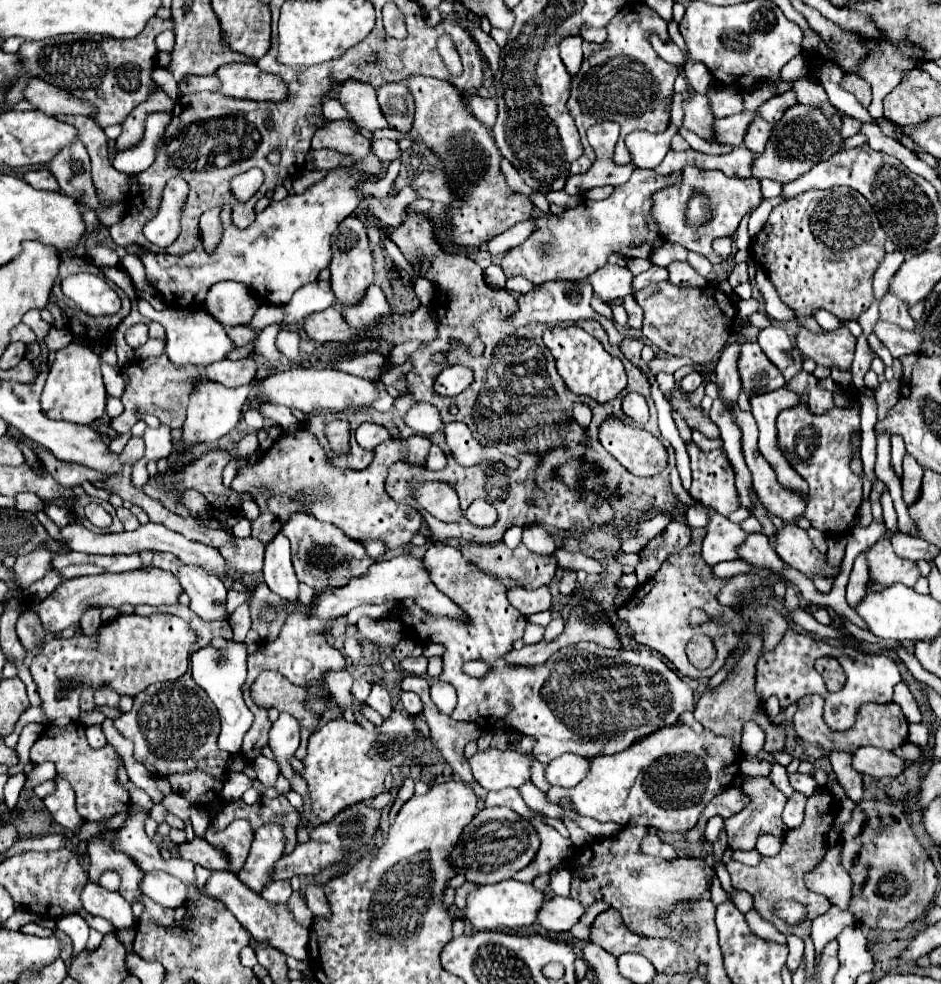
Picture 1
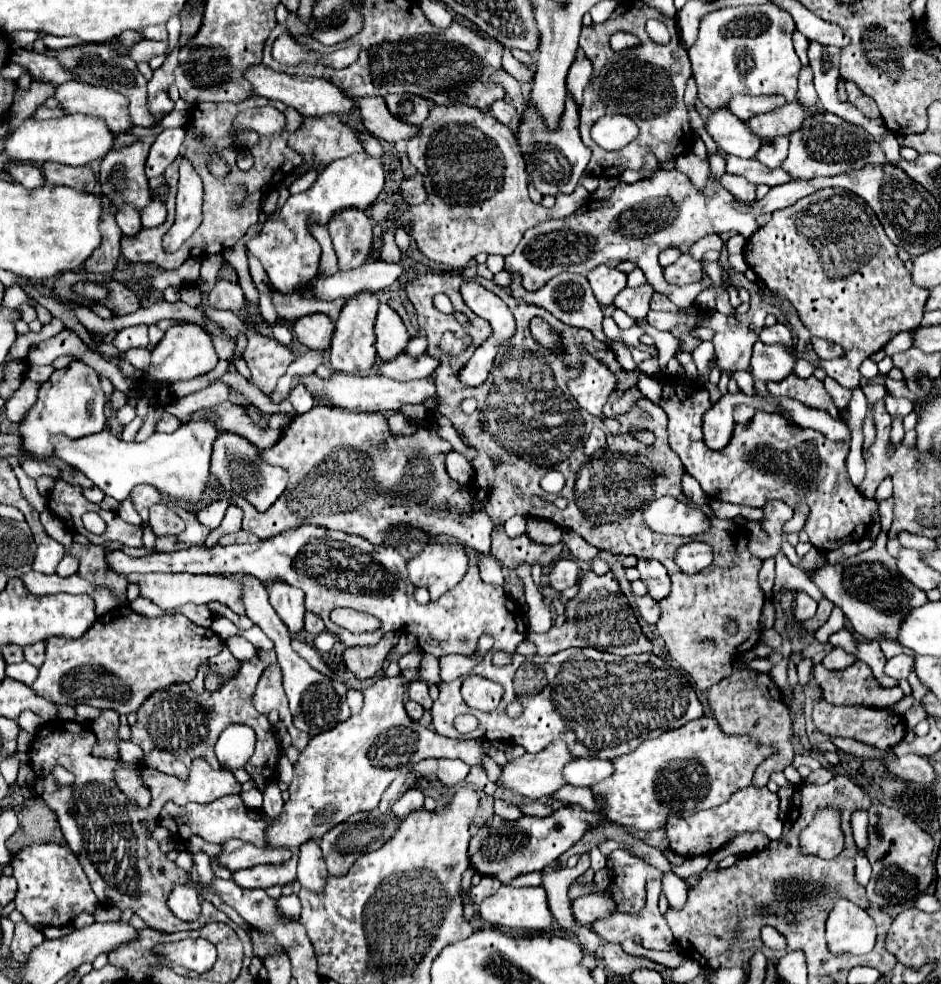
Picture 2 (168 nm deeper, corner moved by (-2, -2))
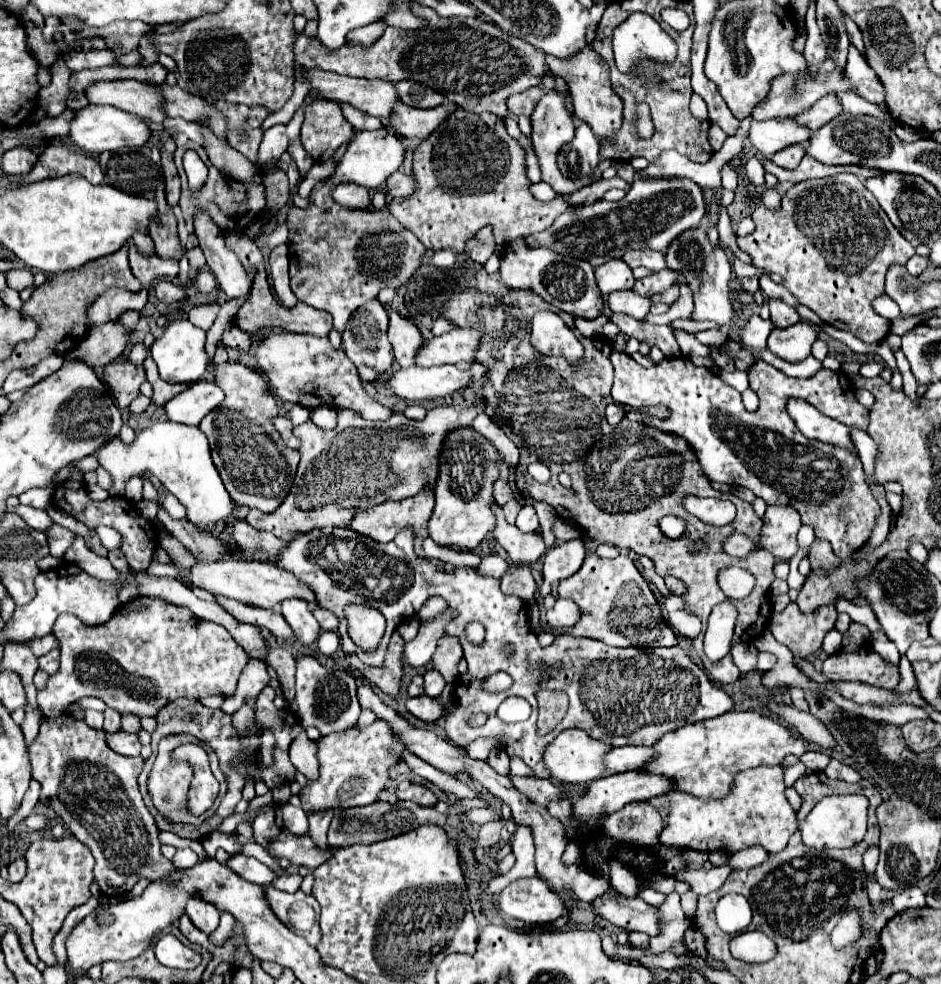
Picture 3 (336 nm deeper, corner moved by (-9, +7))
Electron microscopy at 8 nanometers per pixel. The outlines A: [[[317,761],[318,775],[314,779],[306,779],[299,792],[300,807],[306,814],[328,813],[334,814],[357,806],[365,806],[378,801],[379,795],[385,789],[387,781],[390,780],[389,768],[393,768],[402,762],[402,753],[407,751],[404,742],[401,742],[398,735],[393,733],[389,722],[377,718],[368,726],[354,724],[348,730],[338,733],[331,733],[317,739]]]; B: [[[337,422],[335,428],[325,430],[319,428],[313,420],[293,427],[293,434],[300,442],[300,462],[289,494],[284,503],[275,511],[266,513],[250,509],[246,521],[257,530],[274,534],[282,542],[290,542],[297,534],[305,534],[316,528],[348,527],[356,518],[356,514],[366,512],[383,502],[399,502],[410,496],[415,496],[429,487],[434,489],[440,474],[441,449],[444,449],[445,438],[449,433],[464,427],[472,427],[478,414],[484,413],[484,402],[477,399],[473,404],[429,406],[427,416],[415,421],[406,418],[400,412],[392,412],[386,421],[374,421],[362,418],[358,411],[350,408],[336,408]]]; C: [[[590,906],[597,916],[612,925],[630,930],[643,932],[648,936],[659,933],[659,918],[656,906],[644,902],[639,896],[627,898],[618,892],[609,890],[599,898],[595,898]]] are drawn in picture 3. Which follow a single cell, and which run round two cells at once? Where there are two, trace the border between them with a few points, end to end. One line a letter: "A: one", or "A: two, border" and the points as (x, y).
A: one
B: one
C: one

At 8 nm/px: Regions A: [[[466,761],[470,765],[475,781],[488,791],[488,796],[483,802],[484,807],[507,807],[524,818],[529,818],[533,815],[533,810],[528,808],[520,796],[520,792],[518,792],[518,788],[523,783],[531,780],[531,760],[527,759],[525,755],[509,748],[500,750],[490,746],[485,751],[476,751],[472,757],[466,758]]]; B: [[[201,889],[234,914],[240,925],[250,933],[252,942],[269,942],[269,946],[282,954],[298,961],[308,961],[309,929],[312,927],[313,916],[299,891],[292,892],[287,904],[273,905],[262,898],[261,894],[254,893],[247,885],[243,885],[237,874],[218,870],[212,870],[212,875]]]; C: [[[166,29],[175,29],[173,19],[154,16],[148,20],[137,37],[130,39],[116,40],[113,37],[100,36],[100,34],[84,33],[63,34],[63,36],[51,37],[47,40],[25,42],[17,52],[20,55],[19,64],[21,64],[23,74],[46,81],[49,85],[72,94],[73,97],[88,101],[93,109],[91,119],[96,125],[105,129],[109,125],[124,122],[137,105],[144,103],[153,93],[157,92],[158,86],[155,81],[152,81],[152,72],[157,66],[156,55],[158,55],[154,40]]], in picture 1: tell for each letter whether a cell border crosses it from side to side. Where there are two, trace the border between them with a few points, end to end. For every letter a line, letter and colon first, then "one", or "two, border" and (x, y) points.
A: two, border (517, 788), (504, 787), (488, 792)
B: two, border (287, 904), (286, 906), (293, 918), (308, 930)
C: one

